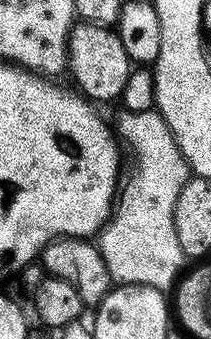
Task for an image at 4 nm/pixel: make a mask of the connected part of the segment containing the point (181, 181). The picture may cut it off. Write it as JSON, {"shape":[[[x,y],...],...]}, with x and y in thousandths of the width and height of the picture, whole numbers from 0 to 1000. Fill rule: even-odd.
{"shape":[[[739,319],[659,330],[578,324],[569,336],[545,375],[597,416],[588,425],[607,454],[621,451],[630,490],[597,496],[460,726],[550,838],[697,841],[791,858],[834,838],[863,802],[858,782],[877,776],[829,687],[825,611],[848,563],[896,534],[905,501],[787,354]]]}

